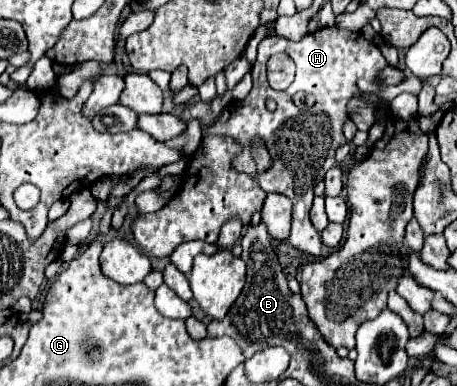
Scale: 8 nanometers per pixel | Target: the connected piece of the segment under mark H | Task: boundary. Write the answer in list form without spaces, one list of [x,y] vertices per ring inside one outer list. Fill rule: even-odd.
[[[323,27],[315,33],[305,35],[301,41],[289,41],[285,37],[273,35],[261,41],[257,63],[253,65],[253,89],[251,93],[241,99],[233,101],[229,109],[225,111],[225,121],[217,121],[213,127],[213,133],[231,135],[237,137],[245,145],[245,153],[233,161],[237,169],[249,175],[257,175],[257,163],[251,155],[251,143],[255,137],[259,137],[269,155],[271,155],[271,167],[259,175],[259,185],[267,193],[283,193],[293,201],[293,227],[289,235],[289,243],[297,247],[299,251],[305,251],[313,257],[321,255],[321,235],[309,221],[309,209],[315,197],[315,185],[323,181],[325,173],[337,163],[335,151],[347,143],[343,135],[343,125],[347,119],[351,119],[351,113],[347,111],[347,103],[353,97],[359,97],[371,105],[379,103],[379,95],[365,93],[357,87],[359,79],[365,79],[377,87],[383,85],[379,75],[387,67],[387,61],[383,59],[383,53],[379,47],[363,37],[361,31],[349,31],[339,27]],[[285,51],[295,63],[297,63],[297,75],[289,89],[275,91],[269,87],[265,63],[271,55]],[[297,91],[305,91],[315,97],[315,105],[309,109],[299,109],[293,103],[293,95]],[[273,97],[277,101],[277,109],[269,111],[265,107],[265,99]]]

